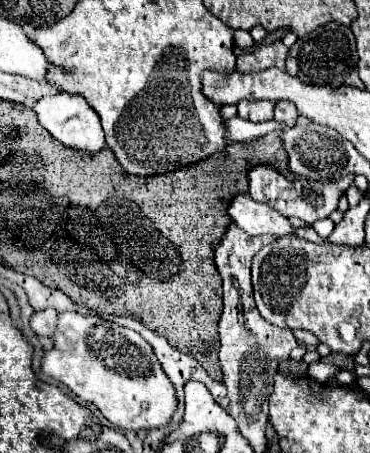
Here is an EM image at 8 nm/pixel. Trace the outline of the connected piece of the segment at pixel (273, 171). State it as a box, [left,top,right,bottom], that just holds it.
[248,163,354,225]

